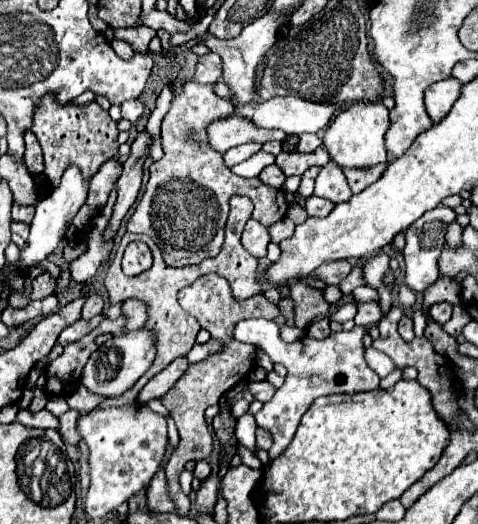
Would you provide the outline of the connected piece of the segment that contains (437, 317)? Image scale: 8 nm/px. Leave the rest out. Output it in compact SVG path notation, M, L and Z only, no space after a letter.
M447 302L433 304L433 306L429 308L429 314L431 314L431 318L433 318L435 322L445 324L445 322L451 318L451 304L447 304Z

